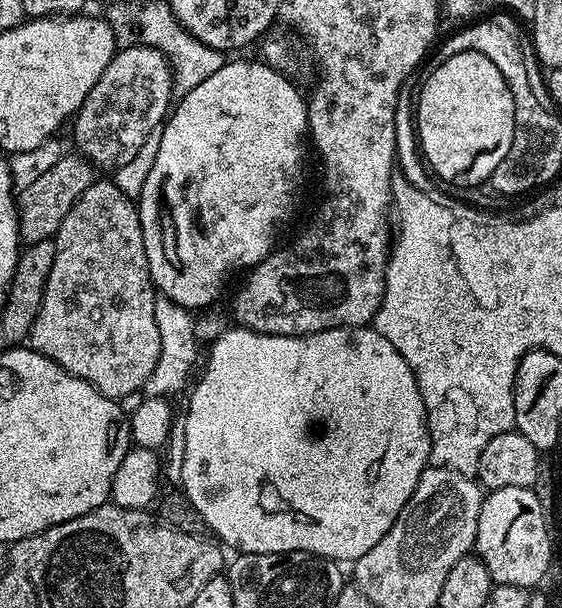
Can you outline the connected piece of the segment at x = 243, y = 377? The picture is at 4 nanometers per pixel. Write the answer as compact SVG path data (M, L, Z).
M235 325L232 328L232 331L231 328L224 329L210 344L211 356L207 359L207 368L204 369L199 384L195 388L193 388L194 386L190 388L190 391L192 390L191 400L187 403L187 416L183 419L183 464L179 467L179 475L183 478L183 484L181 484L183 494L193 505L195 512L203 518L204 528L208 532L211 530L210 534L220 544L226 545L228 548L230 548L229 546L236 547L234 549L236 552L245 555L287 555L290 551L304 551L310 555L319 555L322 559L336 561L360 559L365 553L369 553L369 549L373 549L373 545L377 545L377 541L381 541L381 537L385 537L385 533L389 533L393 521L397 521L397 513L401 513L401 509L405 509L405 501L409 501L409 497L413 497L413 489L417 489L417 481L431 461L431 435L427 432L427 410L423 404L417 381L413 377L413 369L409 369L409 365L405 365L405 357L401 357L401 353L397 353L397 349L393 349L391 342L385 337L381 337L381 333L377 333L374 326L371 325L334 327L312 335L266 335L250 331L248 327Z

